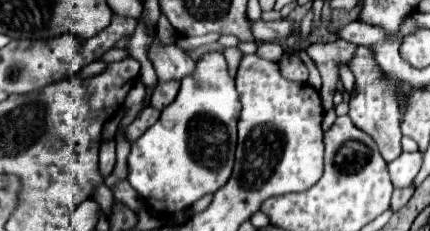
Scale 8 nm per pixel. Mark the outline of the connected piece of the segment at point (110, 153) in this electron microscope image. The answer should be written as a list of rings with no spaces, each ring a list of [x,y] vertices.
[[[110,140],[110,142],[104,142],[104,144],[100,146],[98,168],[100,168],[102,178],[108,178],[108,176],[112,174],[114,164],[116,164],[116,144],[114,144],[114,140]]]

